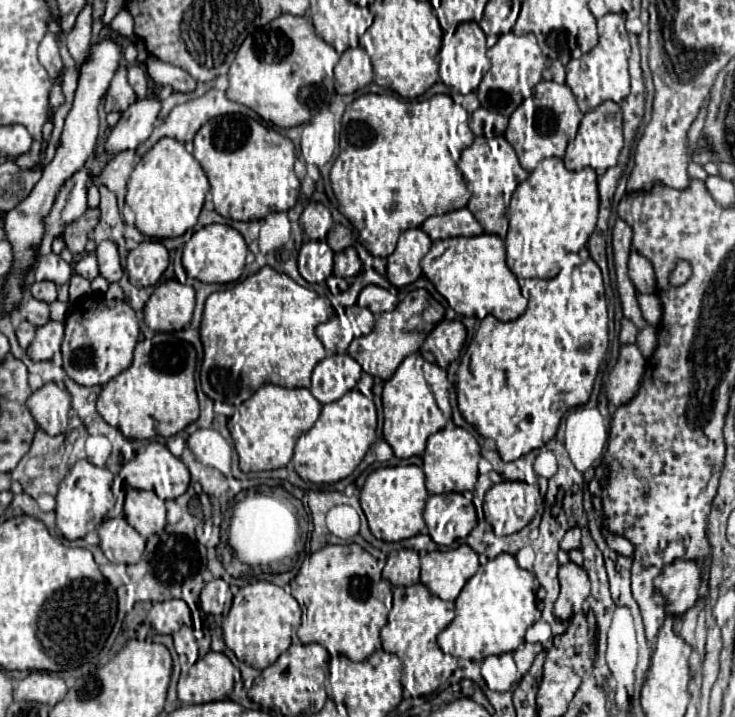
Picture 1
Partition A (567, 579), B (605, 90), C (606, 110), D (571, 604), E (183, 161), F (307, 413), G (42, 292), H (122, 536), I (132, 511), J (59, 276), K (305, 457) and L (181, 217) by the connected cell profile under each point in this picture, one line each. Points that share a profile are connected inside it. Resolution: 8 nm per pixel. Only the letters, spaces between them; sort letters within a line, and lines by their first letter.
A D
B
C
E L
F
G
H
I
J
K

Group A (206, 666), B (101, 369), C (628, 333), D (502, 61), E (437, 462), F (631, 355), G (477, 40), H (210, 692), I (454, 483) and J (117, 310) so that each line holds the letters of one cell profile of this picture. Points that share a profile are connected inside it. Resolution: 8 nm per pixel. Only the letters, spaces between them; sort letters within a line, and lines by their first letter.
A H
B J
C
D
E I
F
G

